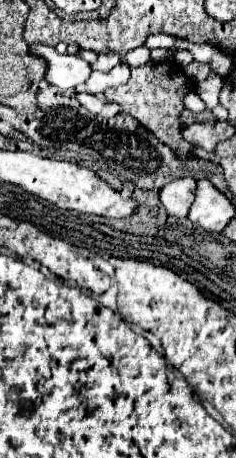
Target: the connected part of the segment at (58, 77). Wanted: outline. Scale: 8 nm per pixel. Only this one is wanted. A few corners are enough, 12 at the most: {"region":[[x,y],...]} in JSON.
{"region":[[34,43],[30,53],[46,61],[44,79],[60,89],[82,85],[90,63]]}

